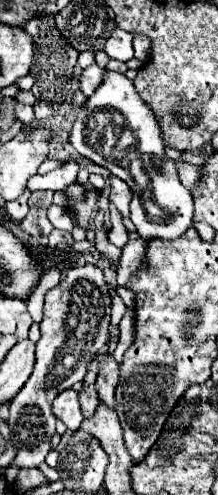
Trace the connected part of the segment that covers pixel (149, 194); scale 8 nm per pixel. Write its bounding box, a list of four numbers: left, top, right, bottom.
[69,71,193,241]

